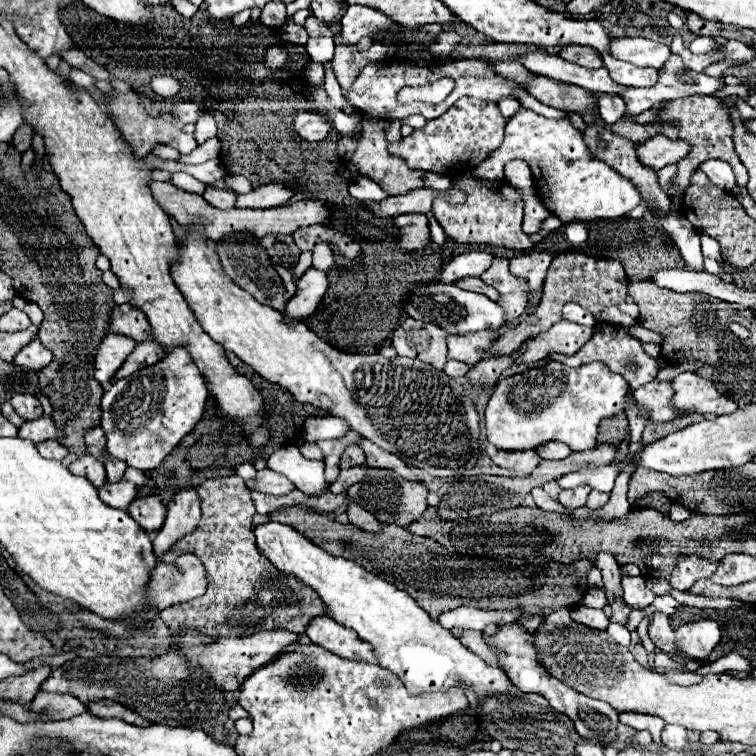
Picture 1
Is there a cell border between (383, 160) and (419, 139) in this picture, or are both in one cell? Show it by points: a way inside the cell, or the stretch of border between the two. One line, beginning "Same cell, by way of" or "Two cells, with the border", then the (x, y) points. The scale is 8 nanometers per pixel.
Two cells, with the border (389, 144), (390, 152), (402, 157), (410, 168), (443, 174), (451, 179)

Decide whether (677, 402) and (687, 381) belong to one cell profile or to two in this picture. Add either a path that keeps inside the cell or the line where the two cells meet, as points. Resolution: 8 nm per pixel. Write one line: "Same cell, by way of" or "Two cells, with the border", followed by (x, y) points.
Same cell, by way of (684, 392)

